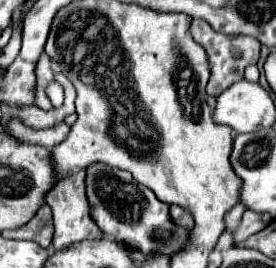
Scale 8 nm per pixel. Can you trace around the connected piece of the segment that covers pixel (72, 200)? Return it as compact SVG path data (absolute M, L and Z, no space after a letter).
M76 170L64 178L64 182L58 182L58 186L48 194L46 202L54 214L54 250L64 250L64 246L70 246L78 240L102 238L100 228L92 222L90 216L84 190L84 170Z

